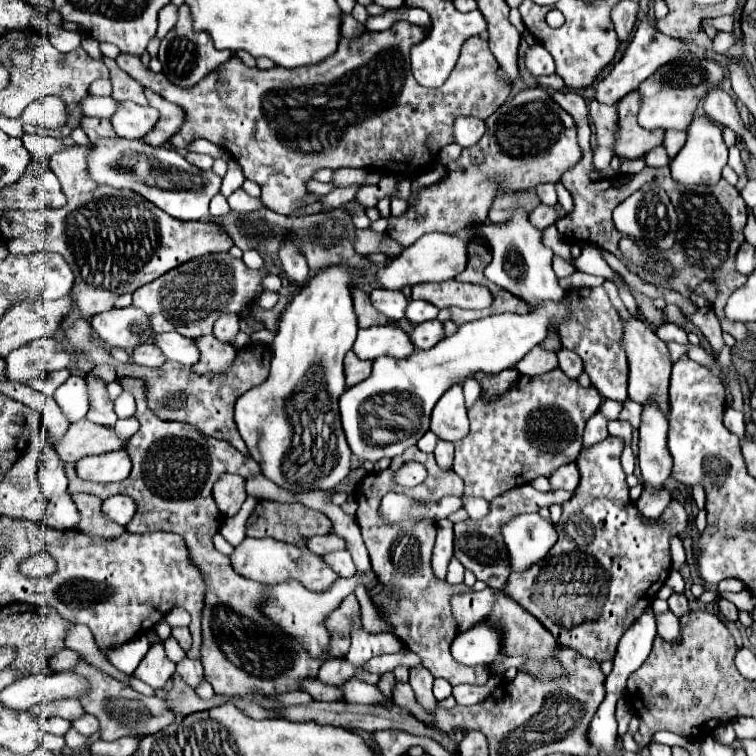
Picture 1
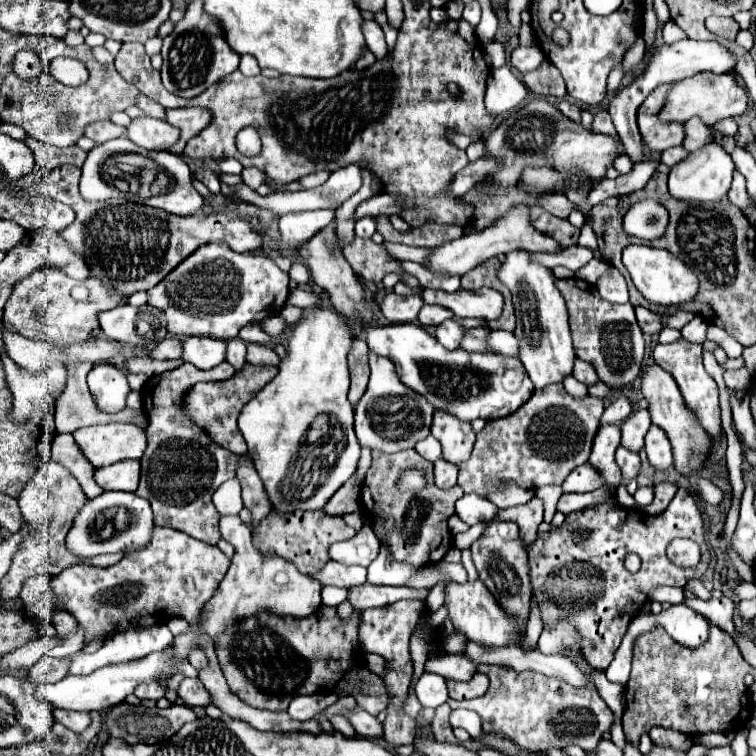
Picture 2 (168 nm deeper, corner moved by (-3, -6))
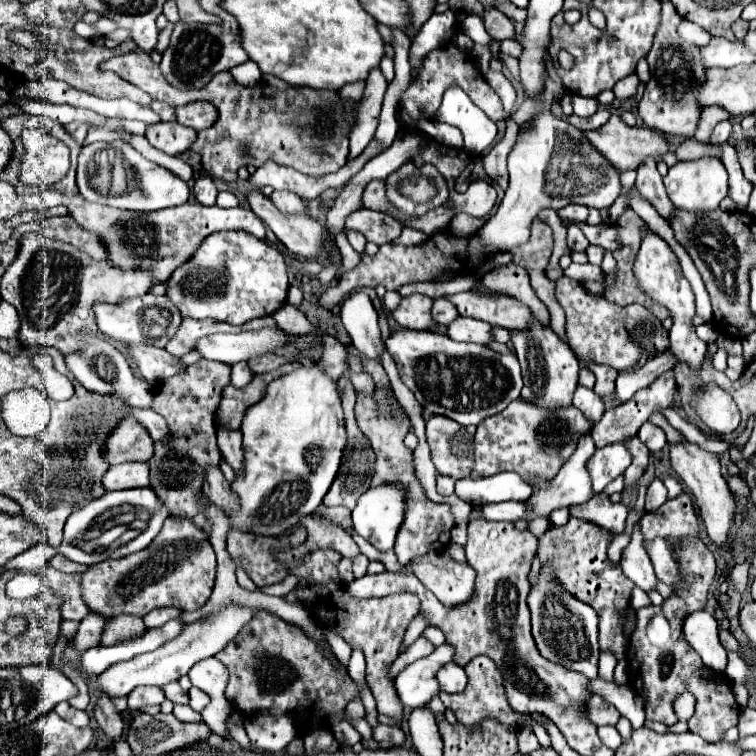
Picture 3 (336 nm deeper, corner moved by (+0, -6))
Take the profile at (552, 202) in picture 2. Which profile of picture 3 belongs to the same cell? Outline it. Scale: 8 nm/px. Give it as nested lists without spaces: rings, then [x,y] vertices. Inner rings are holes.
[[[570,204],[562,210],[558,210],[562,218],[572,218],[572,220],[586,220],[588,218],[588,208],[586,206],[578,206],[578,204]]]

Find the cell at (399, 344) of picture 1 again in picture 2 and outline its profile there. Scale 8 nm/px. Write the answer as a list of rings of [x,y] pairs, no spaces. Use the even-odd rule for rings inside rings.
[[[413,322],[365,328],[361,338],[367,342],[371,352],[393,360],[403,384],[423,394],[435,408],[447,410],[467,422],[475,418],[493,420],[513,414],[525,400],[529,400],[535,390],[519,360],[495,354],[485,356],[479,352],[465,352],[461,348],[449,352],[431,334]]]

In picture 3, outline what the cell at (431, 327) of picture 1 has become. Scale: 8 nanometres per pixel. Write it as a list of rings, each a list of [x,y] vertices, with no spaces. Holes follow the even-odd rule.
[[[458,316],[452,324],[448,324],[446,334],[458,342],[474,342],[474,344],[484,344],[484,346],[494,340],[492,326],[488,322],[480,322],[480,320],[464,318],[464,316]]]

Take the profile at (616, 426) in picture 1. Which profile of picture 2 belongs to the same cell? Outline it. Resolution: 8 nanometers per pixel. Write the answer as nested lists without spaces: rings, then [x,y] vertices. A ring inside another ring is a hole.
[[[623,446],[617,448],[617,464],[619,464],[621,472],[623,472],[623,482],[621,484],[627,484],[631,478],[635,478],[639,474],[639,468],[641,468],[639,454],[635,454],[635,452],[631,452],[631,450],[623,448]]]

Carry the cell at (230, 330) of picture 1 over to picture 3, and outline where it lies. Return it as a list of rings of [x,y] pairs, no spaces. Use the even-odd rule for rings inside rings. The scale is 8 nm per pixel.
[[[246,362],[232,364],[232,386],[234,388],[244,388],[250,384],[250,380],[252,380],[252,372]]]

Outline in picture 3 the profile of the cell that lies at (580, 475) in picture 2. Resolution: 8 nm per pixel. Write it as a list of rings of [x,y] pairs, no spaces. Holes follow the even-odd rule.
[[[624,442],[598,448],[596,454],[588,460],[594,492],[600,494],[612,480],[616,480],[630,466],[630,462],[632,462],[632,456],[624,448]]]

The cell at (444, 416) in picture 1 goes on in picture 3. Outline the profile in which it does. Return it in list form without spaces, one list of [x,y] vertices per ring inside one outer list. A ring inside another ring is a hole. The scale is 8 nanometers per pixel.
[[[432,416],[426,422],[426,440],[438,474],[454,480],[470,476],[474,464],[474,436],[468,434],[464,426],[446,416]]]

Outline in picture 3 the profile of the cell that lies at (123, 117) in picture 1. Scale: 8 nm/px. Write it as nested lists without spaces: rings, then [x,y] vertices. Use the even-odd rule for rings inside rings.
[[[158,122],[158,124],[148,126],[148,130],[146,130],[148,142],[154,148],[158,148],[170,156],[188,152],[192,142],[196,140],[196,136],[198,134],[192,132],[192,128],[182,126],[178,122]]]

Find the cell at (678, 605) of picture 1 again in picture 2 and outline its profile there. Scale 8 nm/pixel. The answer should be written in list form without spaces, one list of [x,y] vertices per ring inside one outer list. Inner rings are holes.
[[[659,586],[651,592],[651,600],[657,602],[669,602],[669,604],[683,604],[683,588],[671,588],[671,586]]]

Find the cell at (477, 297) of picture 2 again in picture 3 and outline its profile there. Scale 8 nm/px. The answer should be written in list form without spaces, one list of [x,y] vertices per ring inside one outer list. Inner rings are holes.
[[[460,292],[454,296],[448,296],[452,304],[458,308],[462,316],[470,316],[476,320],[490,322],[492,326],[502,326],[508,330],[524,330],[532,328],[534,318],[528,306],[518,302],[510,296],[478,296],[472,292]]]

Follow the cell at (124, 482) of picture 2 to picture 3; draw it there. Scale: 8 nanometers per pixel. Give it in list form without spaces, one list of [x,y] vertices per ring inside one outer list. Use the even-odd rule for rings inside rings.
[[[124,462],[118,466],[110,466],[104,474],[106,490],[130,490],[150,486],[150,468],[146,462]]]

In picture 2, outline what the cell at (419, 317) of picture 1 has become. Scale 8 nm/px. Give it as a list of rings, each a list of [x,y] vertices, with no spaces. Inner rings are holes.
[[[423,306],[417,320],[421,326],[439,326],[443,320],[453,318],[453,312],[443,308],[443,306]]]

